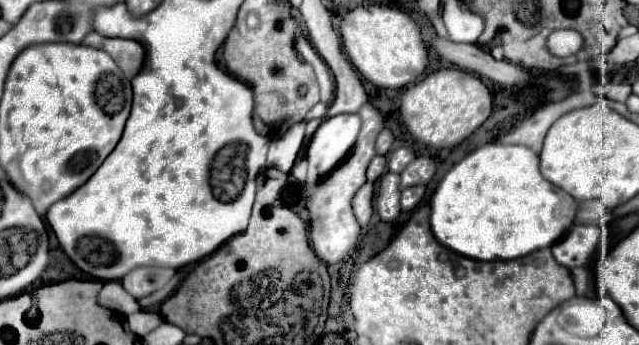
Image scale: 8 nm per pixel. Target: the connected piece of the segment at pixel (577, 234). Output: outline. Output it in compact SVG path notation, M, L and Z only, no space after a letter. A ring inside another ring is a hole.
M574 225L562 241L552 245L554 259L568 269L582 267L592 259L600 239L600 225Z

